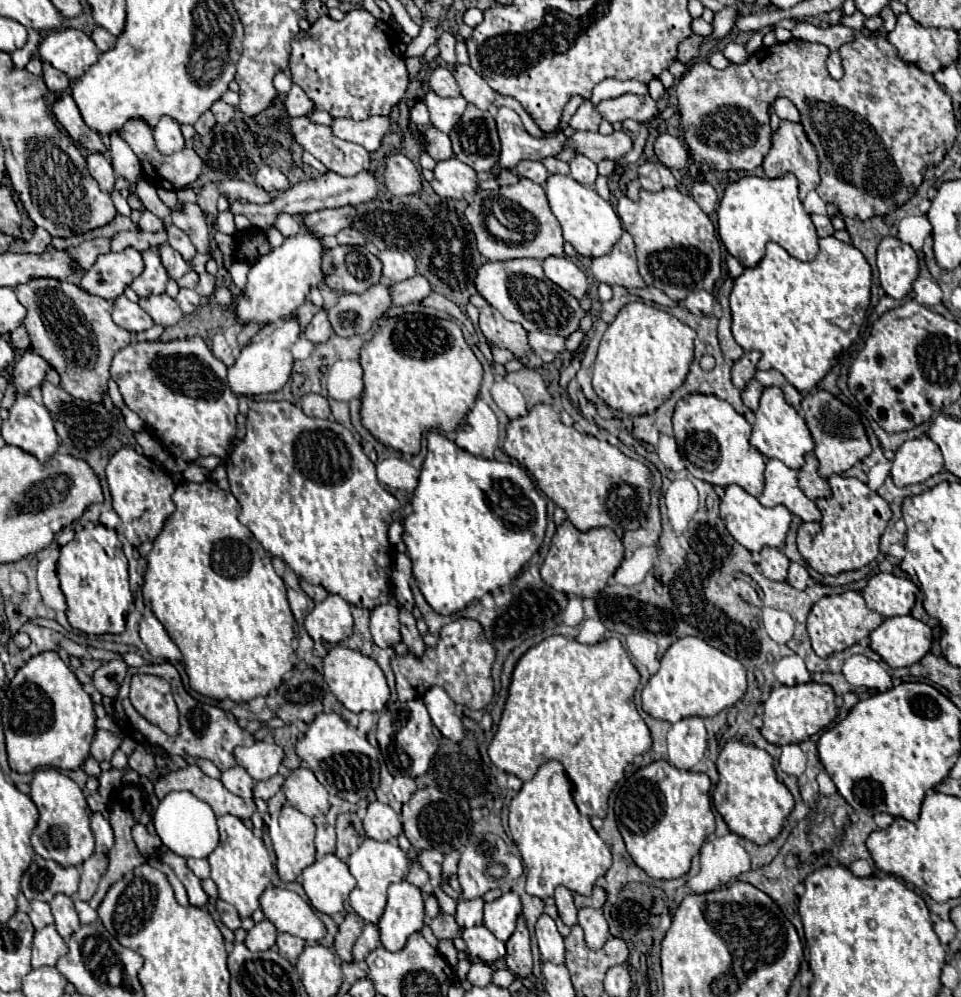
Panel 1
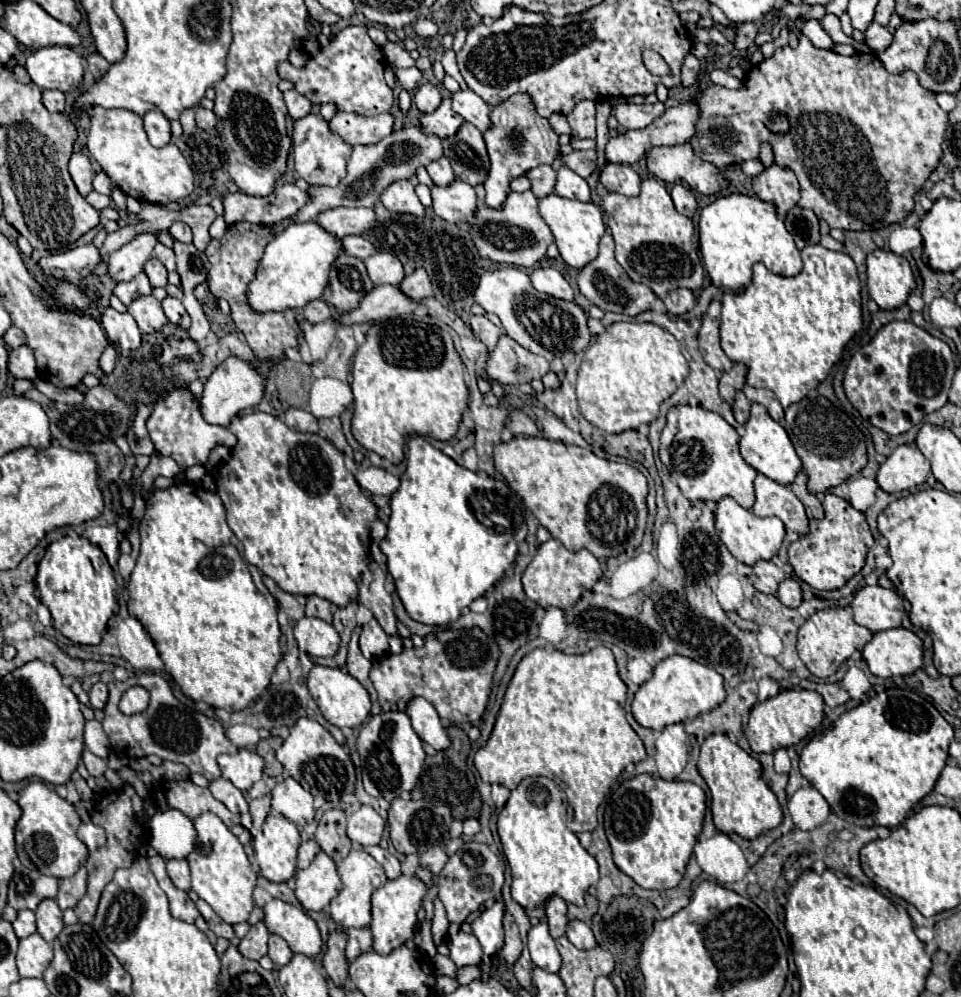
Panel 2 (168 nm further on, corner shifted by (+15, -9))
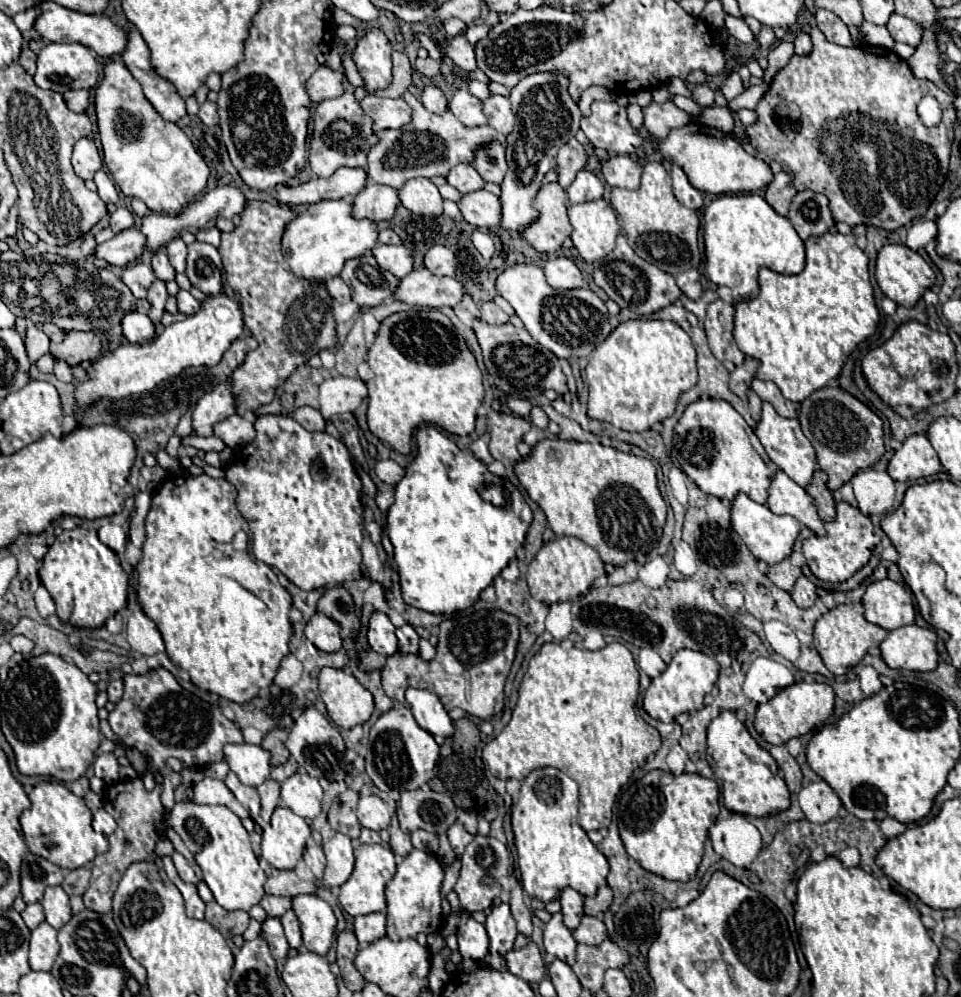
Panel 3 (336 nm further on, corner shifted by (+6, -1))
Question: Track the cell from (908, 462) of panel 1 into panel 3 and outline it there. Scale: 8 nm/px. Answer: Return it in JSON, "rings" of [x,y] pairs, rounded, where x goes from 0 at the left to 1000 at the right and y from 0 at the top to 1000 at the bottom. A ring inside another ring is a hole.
{"rings":[[[951,435],[940,442],[940,448],[931,452],[931,456],[925,462],[925,476],[931,482],[948,482],[948,480],[958,480],[958,478],[969,478],[979,472],[977,458],[973,450],[969,448],[967,440],[961,435]]]}

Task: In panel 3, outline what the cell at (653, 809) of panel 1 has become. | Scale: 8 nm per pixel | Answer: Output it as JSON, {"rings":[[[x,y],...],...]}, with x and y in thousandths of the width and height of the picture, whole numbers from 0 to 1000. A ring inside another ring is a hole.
{"rings":[[[677,773],[669,781],[661,783],[644,801],[644,836],[650,846],[650,852],[659,862],[667,866],[673,874],[692,880],[696,884],[715,886],[723,882],[732,860],[732,848],[738,836],[738,829],[748,817],[748,789],[742,781],[711,775],[702,779],[696,773]]]}

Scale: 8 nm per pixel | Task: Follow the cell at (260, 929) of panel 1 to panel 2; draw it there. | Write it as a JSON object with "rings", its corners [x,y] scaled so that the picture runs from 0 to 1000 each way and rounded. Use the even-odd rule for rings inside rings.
{"rings":[[[266,926],[260,930],[260,934],[256,936],[256,940],[250,944],[248,954],[258,960],[258,962],[271,962],[277,958],[279,954],[279,932],[275,930],[275,926]]]}

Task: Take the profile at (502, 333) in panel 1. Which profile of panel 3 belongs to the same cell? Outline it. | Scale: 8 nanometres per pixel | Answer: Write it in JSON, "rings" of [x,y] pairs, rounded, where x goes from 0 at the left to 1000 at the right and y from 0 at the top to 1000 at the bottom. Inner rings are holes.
{"rings":[[[507,302],[501,306],[501,320],[511,326],[521,326],[521,324],[530,322],[530,318],[513,302]]]}

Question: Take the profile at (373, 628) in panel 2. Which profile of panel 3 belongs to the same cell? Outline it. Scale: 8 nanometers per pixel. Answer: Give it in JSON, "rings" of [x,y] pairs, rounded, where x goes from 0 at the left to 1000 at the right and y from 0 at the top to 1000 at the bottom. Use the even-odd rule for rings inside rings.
{"rings":[[[390,613],[384,623],[382,641],[388,653],[394,657],[409,657],[413,655],[413,639],[411,639],[411,627],[405,623],[405,619],[396,613]]]}

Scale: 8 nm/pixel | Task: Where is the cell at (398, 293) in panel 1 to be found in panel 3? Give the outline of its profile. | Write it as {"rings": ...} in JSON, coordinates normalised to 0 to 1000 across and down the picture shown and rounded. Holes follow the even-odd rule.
{"rings":[[[451,246],[442,256],[442,268],[446,268],[453,276],[473,276],[476,258],[469,250],[461,246]]]}

